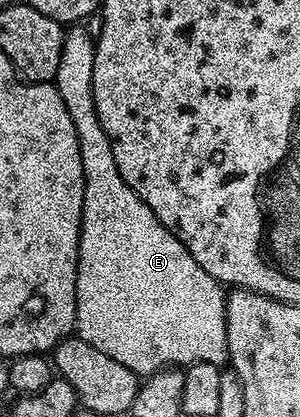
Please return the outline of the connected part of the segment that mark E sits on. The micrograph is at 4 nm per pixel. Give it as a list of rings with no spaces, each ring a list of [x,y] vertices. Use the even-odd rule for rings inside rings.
[[[68,29],[63,35],[61,64],[57,64],[53,79],[57,92],[61,92],[61,100],[65,100],[65,108],[69,108],[69,120],[75,125],[83,165],[83,221],[79,223],[79,275],[75,285],[78,337],[140,376],[150,376],[164,368],[188,368],[197,362],[219,366],[228,361],[224,287],[189,256],[185,244],[181,244],[181,240],[153,216],[133,188],[121,180],[109,136],[105,136],[105,128],[101,128],[93,100],[94,55],[95,38],[86,29]]]

